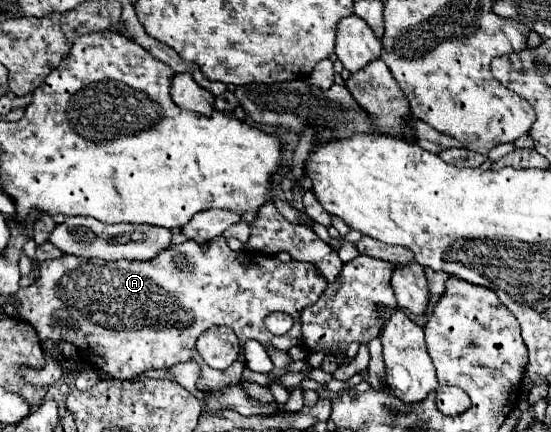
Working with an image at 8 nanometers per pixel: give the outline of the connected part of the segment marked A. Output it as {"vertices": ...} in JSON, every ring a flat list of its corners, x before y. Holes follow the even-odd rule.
{"vertices":[[219,235,217,239,209,241,209,249,203,251,197,243,185,241,181,245,173,245,161,255,153,257,151,261,105,261,105,259,83,259,75,255,63,255,57,259,47,259,39,263,41,275,39,279,21,291,21,319,29,321,37,333,51,333,51,335,63,335,63,339,69,339,71,343,77,343,77,349,83,351,85,363,113,375,115,379,133,379,135,375,149,371,149,369,169,369,177,363,195,359,201,365,201,377,197,381,197,387,201,391,225,387,229,383,237,383,241,379,241,371,245,365,243,345,247,339,257,339,261,345,273,345,275,349,287,351,293,345,301,345,301,325,299,317,301,311,307,305,313,305,321,293,327,287,327,281,323,275,317,273,313,265,301,263,301,261,289,261,281,263,277,257,265,257,265,255,251,255,249,251,235,253,227,247,225,237],[175,253,185,253,191,261,191,269,187,273,181,273,173,265],[57,309,65,309,73,321,77,321,77,327,57,323,53,317],[271,311,283,311,293,317,293,327,289,333,275,337,267,331,263,319],[213,325,225,325,235,331,239,337,241,353,237,357,237,363,227,367,225,371,211,369,205,365,203,357,195,349,197,337,213,327]]}

